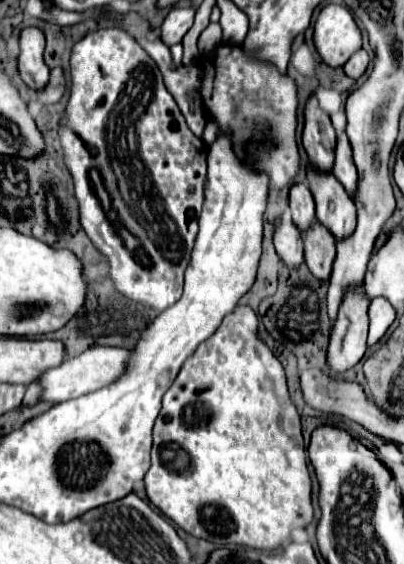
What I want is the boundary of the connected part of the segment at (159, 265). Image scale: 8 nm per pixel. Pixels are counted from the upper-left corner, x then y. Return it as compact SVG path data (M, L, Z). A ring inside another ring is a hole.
M114 27L88 33L74 45L70 67L72 89L60 129L60 143L64 161L74 177L80 223L98 251L108 257L110 279L116 289L134 301L148 303L160 313L182 295L182 277L190 261L204 201L208 145L188 129L162 81L158 65L126 31Z

